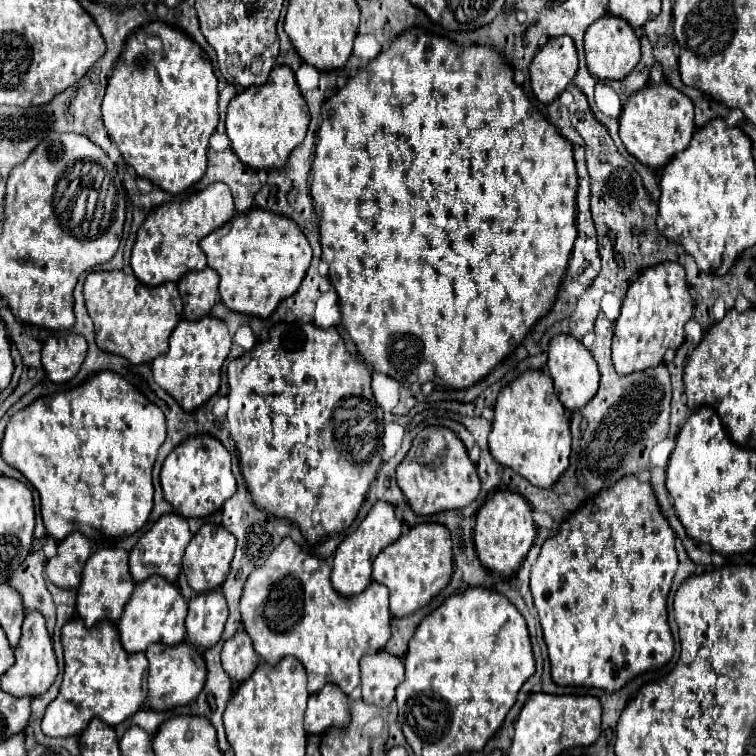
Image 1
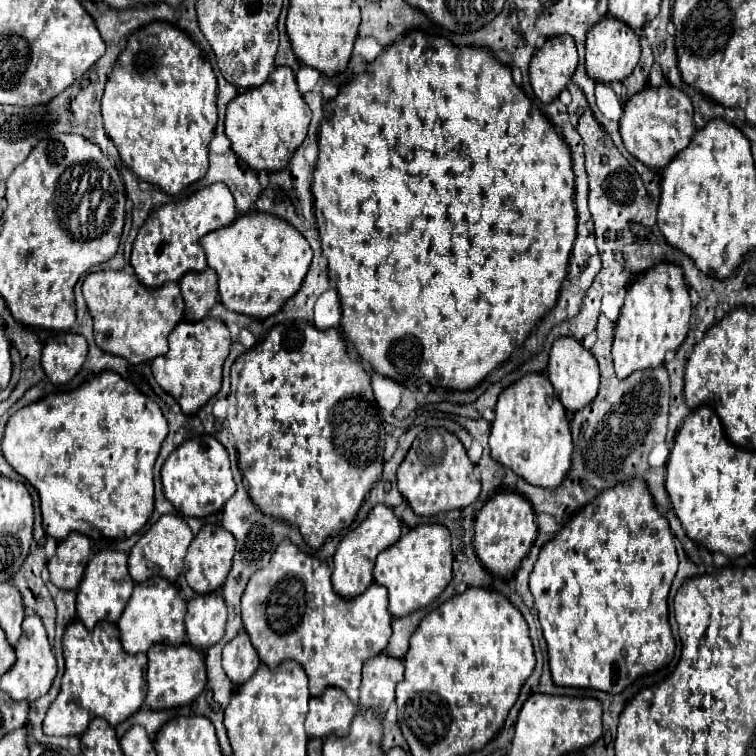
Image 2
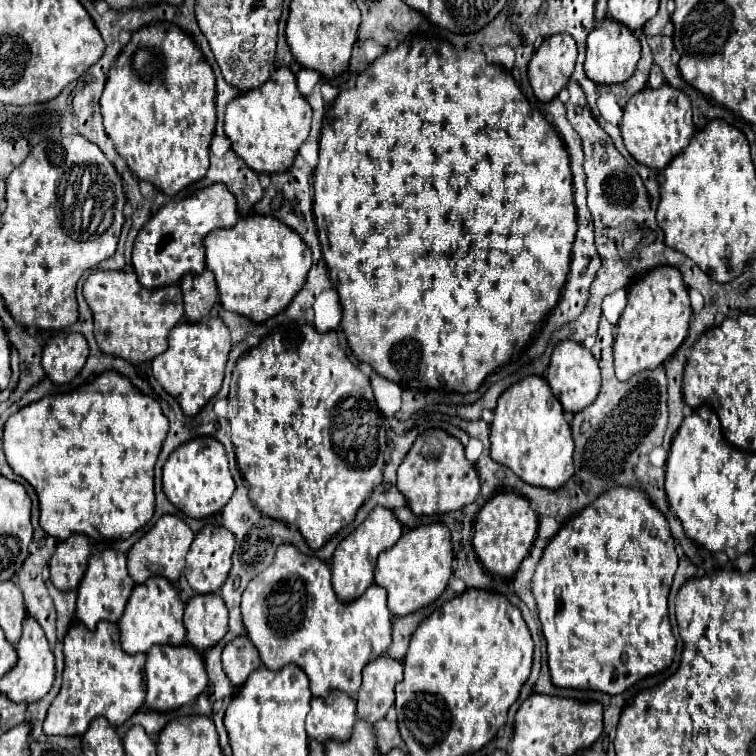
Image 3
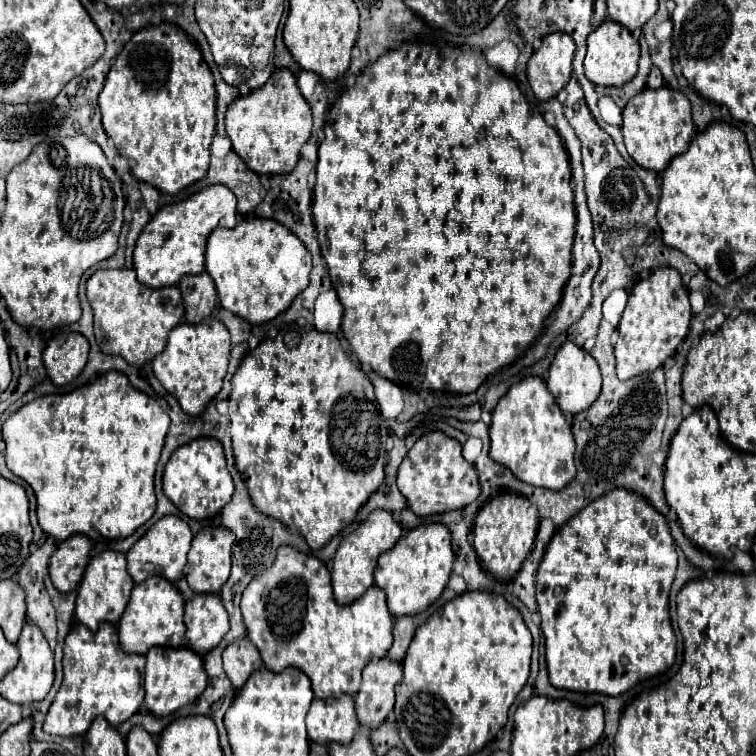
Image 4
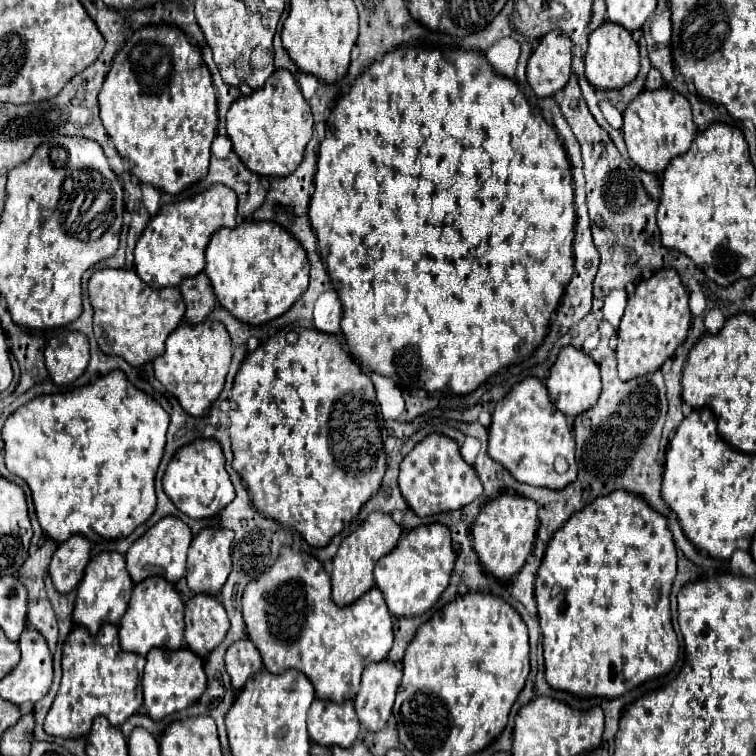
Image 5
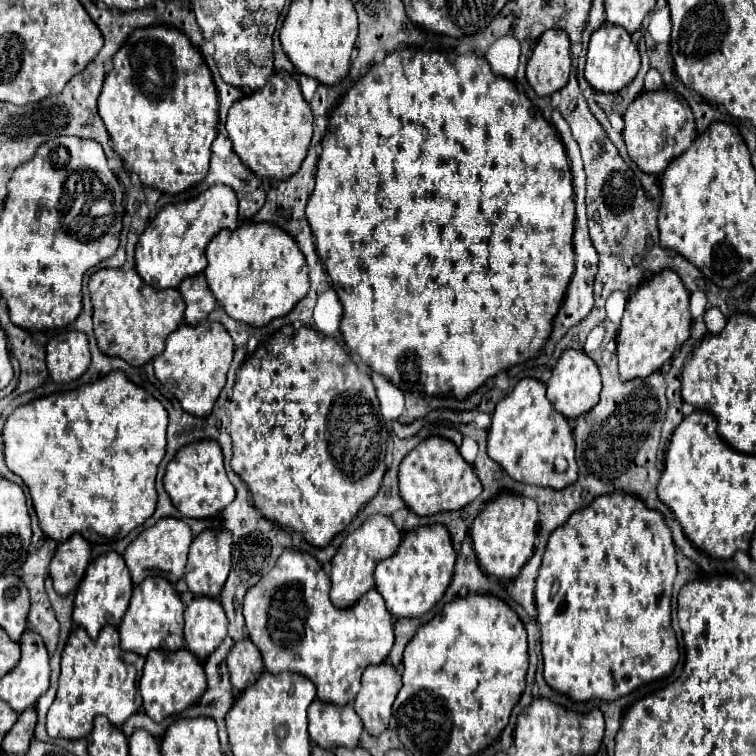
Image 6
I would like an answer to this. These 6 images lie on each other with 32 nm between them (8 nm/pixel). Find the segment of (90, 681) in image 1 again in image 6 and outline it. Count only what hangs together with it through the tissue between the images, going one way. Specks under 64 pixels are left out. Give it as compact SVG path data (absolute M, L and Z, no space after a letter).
M104 626L96 640L92 640L84 628L74 628L62 652L62 674L56 700L46 716L48 734L52 738L68 740L84 738L92 730L92 720L98 714L104 714L112 724L122 726L142 706L140 690L136 688L142 668L142 656L120 648L116 626Z

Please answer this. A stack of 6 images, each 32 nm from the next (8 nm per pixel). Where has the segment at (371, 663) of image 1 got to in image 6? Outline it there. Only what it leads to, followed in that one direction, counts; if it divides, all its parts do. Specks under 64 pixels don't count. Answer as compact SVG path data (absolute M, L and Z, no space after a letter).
M388 662L368 666L362 674L362 688L354 700L354 708L364 730L378 736L392 718L392 704L402 686L400 672Z

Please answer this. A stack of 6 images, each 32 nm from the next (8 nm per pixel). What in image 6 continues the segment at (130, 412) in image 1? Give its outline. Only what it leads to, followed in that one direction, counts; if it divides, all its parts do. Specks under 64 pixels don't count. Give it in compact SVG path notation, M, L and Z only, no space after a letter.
M116 370L116 372L110 372L106 376L102 376L100 380L92 382L92 384L86 384L86 386L80 386L76 390L68 390L68 392L56 392L56 394L50 394L50 396L40 396L24 406L18 406L6 420L4 424L4 454L6 454L6 466L18 474L24 484L28 486L30 490L30 496L32 496L32 504L34 504L34 510L38 514L38 520L40 520L40 528L44 530L44 534L56 542L64 542L68 540L68 536L72 534L86 534L88 530L94 530L96 534L100 536L106 536L106 538L124 538L126 534L130 534L136 526L144 524L152 514L154 514L154 508L156 508L156 488L154 488L154 480L156 480L156 470L158 470L158 464L160 460L164 458L164 452L166 452L166 426L168 426L168 412L164 410L164 406L154 398L150 396L150 404L148 404L148 394L146 390L138 388L136 384L132 384L124 372Z

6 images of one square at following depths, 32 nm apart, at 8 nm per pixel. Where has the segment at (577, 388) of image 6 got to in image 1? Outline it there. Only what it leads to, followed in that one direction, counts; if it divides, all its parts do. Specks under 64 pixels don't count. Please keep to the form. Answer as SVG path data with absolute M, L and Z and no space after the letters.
M558 334L552 338L550 346L548 346L548 372L554 380L554 390L560 398L560 402L568 408L568 410L578 410L580 406L588 404L592 400L592 396L598 390L598 368L596 368L596 360L590 354L588 348L584 348L584 344L580 340L576 340L570 334Z

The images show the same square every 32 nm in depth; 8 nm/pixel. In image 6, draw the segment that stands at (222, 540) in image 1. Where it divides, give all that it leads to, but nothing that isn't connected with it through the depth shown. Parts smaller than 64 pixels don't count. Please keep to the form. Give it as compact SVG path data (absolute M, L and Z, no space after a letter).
M202 530L190 546L185 581L192 594L216 598L228 578L232 560L232 532Z

